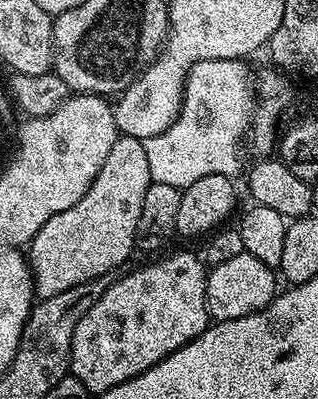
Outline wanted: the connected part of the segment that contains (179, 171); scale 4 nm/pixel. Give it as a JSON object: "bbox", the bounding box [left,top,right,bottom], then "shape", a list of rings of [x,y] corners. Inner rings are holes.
{"bbox":[144,58,255,191],"shape":[[[236,58],[223,60],[199,60],[189,70],[185,78],[185,91],[181,96],[181,110],[169,128],[159,132],[159,136],[144,139],[147,148],[147,168],[151,168],[153,181],[171,184],[182,191],[186,186],[203,180],[203,176],[222,174],[236,179],[241,170],[240,142],[246,141],[249,127],[253,125],[255,109],[255,78],[249,75],[244,61]]]}

